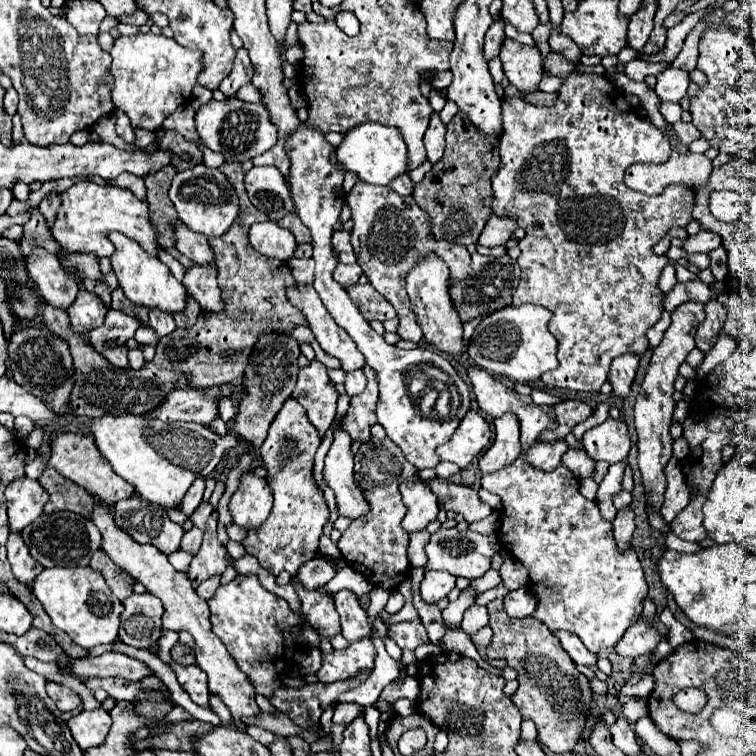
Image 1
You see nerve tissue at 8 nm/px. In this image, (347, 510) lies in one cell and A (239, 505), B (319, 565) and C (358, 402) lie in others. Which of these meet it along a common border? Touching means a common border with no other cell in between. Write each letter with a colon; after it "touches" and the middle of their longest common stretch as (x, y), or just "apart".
A: apart
B: apart
C: touches (346, 432)

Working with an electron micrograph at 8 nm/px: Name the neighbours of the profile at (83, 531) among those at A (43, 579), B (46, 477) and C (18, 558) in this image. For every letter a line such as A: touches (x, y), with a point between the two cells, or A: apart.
A: touches (66, 566)
B: touches (68, 510)
C: touches (28, 551)

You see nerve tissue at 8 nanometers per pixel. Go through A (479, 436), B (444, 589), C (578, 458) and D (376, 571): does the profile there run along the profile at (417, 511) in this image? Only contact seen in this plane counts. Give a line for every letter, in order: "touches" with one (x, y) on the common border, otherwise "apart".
A: apart
B: apart
C: apart
D: touches (404, 503)

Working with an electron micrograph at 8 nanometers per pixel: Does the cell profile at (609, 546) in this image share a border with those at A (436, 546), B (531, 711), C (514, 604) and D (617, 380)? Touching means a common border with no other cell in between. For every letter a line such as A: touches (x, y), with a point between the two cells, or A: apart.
A: touches (499, 540)
B: touches (543, 623)
C: touches (535, 599)
D: apart

